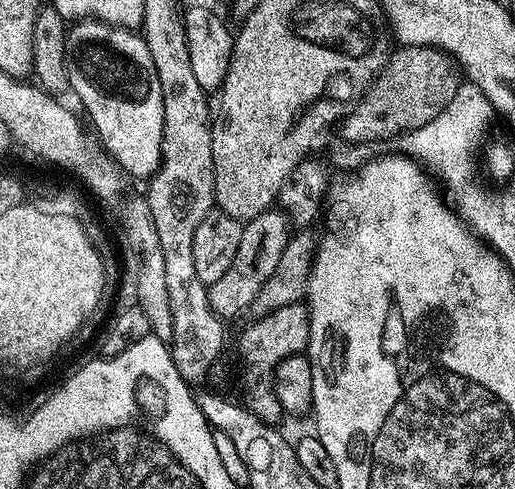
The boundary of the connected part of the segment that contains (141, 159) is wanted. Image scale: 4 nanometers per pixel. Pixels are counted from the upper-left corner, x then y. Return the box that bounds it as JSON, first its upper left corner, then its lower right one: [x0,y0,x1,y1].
[65,18,163,177]

